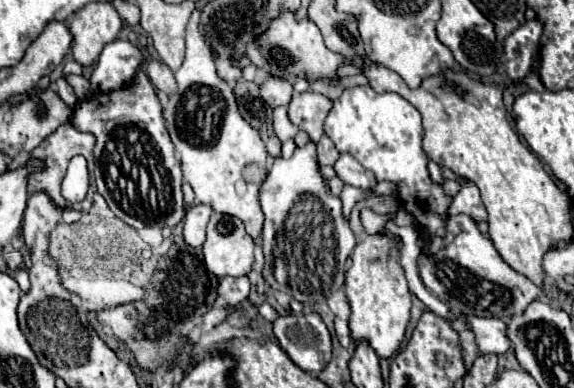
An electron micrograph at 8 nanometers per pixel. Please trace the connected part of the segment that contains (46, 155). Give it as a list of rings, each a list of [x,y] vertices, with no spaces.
[[[71,123],[63,125],[61,129],[57,129],[53,135],[49,135],[47,139],[41,141],[41,145],[37,145],[29,155],[27,159],[39,159],[41,161],[41,169],[39,171],[33,171],[27,175],[27,191],[47,191],[47,195],[51,195],[51,199],[63,207],[63,209],[83,209],[87,211],[93,203],[93,195],[95,195],[95,183],[91,181],[91,187],[89,187],[89,193],[87,197],[81,201],[81,203],[69,203],[63,195],[61,195],[61,179],[67,171],[67,163],[71,161],[71,157],[75,155],[83,155],[89,163],[89,173],[93,175],[93,147],[95,147],[95,137],[93,135],[87,135],[87,133],[81,133],[81,131],[75,131],[75,127],[71,127]]]

